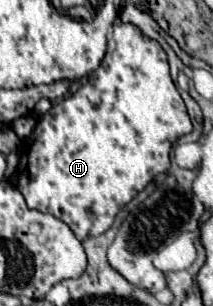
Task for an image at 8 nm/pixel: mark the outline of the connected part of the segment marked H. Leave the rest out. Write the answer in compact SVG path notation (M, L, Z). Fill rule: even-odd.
M115 24L113 26L113 32L107 40L107 54L103 58L103 62L99 64L99 68L95 72L89 74L87 78L87 84L77 90L73 96L65 98L63 102L57 102L51 106L51 110L47 114L43 114L43 118L37 122L37 126L33 128L31 132L31 144L29 144L29 150L27 150L27 168L21 170L19 178L17 178L17 188L21 190L21 194L25 196L27 200L27 206L33 208L33 210L39 210L39 212L45 212L45 214L51 214L59 220L63 220L71 230L73 234L79 238L79 240L85 240L87 236L99 236L103 234L105 230L111 228L117 212L129 204L157 174L163 174L169 170L169 150L171 150L171 144L181 136L181 134L189 134L193 128L191 128L191 120L187 116L187 110L185 110L185 104L183 104L183 98L179 96L171 76L169 76L169 64L165 60L165 52L163 48L155 42L155 40L149 40L141 34L141 30L133 24Z

